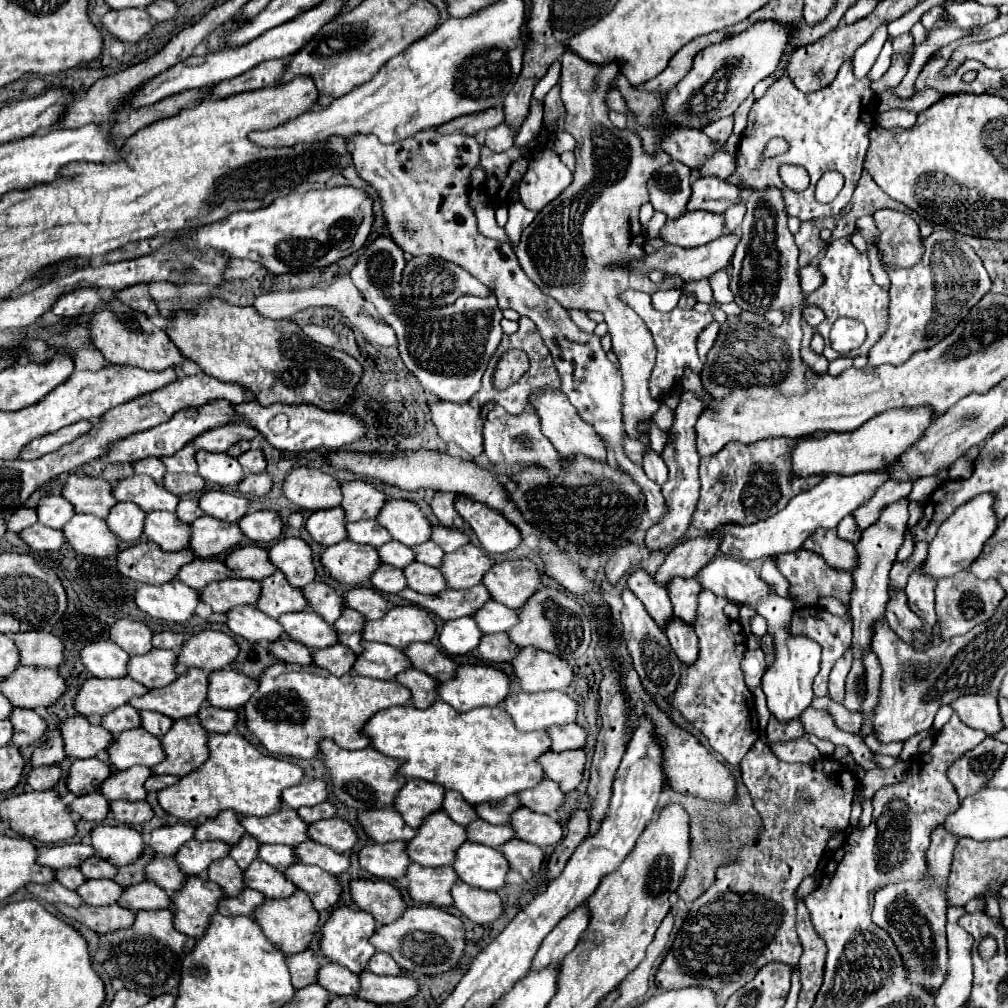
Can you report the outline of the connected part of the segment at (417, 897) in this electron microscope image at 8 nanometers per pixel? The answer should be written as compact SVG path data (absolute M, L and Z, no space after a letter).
M410 863L406 869L406 891L416 903L428 903L436 907L452 905L448 889L458 881L452 867L422 867Z

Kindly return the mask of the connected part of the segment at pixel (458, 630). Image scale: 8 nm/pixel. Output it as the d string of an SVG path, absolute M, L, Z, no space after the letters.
M460 617L446 621L440 629L440 645L446 655L464 655L470 653L480 643L480 629L472 617Z

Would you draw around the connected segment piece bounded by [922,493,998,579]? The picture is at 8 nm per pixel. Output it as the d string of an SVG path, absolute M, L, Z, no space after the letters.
M992 493L976 495L974 499L970 499L962 507L958 507L944 521L944 525L938 529L934 541L930 543L926 561L922 563L924 573L928 573L928 575L932 575L932 577L938 579L938 577L956 575L956 573L968 569L968 565L980 555L984 543L992 537L992 533L998 527L998 517L994 513L994 501L996 501L996 497Z

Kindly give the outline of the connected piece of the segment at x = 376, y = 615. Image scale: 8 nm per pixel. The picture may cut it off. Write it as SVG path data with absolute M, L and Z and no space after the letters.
M354 587L344 593L344 605L362 613L368 621L380 619L388 611L388 601L372 587Z

